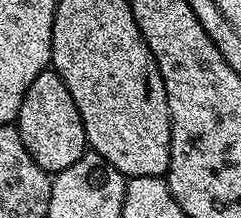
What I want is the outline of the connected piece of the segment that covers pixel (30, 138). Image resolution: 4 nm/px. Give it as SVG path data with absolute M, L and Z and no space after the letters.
M56 71L40 73L27 87L19 114L19 128L23 143L31 151L31 159L45 166L45 172L56 175L64 166L75 163L87 151L85 125L77 115L75 99L67 91L63 79Z

